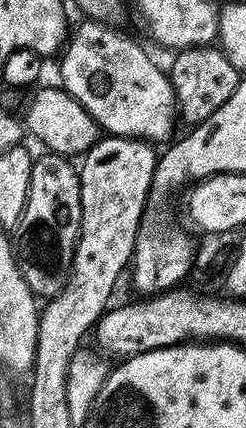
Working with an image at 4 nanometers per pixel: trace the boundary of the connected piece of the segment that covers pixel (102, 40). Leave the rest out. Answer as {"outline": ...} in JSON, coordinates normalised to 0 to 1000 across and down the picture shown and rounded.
{"outline":[[[354,44],[321,70],[285,79],[264,112],[252,117],[256,145],[240,152],[240,171],[256,178],[252,206],[337,257],[386,280],[423,313],[472,320],[577,322],[610,334],[675,332],[699,318],[720,285],[720,238],[711,206],[695,201],[691,178],[630,154],[630,143],[545,96],[467,68],[447,56]]]}

